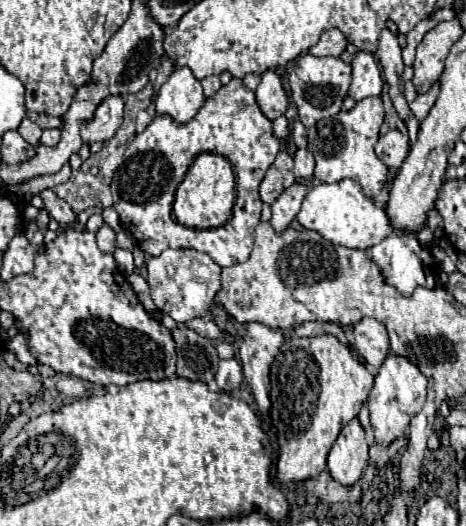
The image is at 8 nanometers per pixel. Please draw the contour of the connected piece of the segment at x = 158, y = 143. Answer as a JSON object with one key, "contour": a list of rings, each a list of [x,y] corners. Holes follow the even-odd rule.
{"contour":[[[231,79],[215,97],[209,97],[201,111],[187,123],[175,125],[169,117],[155,117],[125,151],[125,161],[117,169],[111,193],[113,209],[119,213],[123,227],[137,239],[137,245],[149,255],[161,255],[165,249],[197,249],[207,253],[219,267],[247,261],[255,227],[261,221],[259,181],[279,153],[279,139],[273,137],[271,121],[261,113],[255,95],[243,87],[241,79]],[[199,153],[219,153],[233,163],[239,181],[239,193],[233,205],[233,217],[215,229],[189,229],[173,219],[173,195],[183,181],[189,165]]]}

